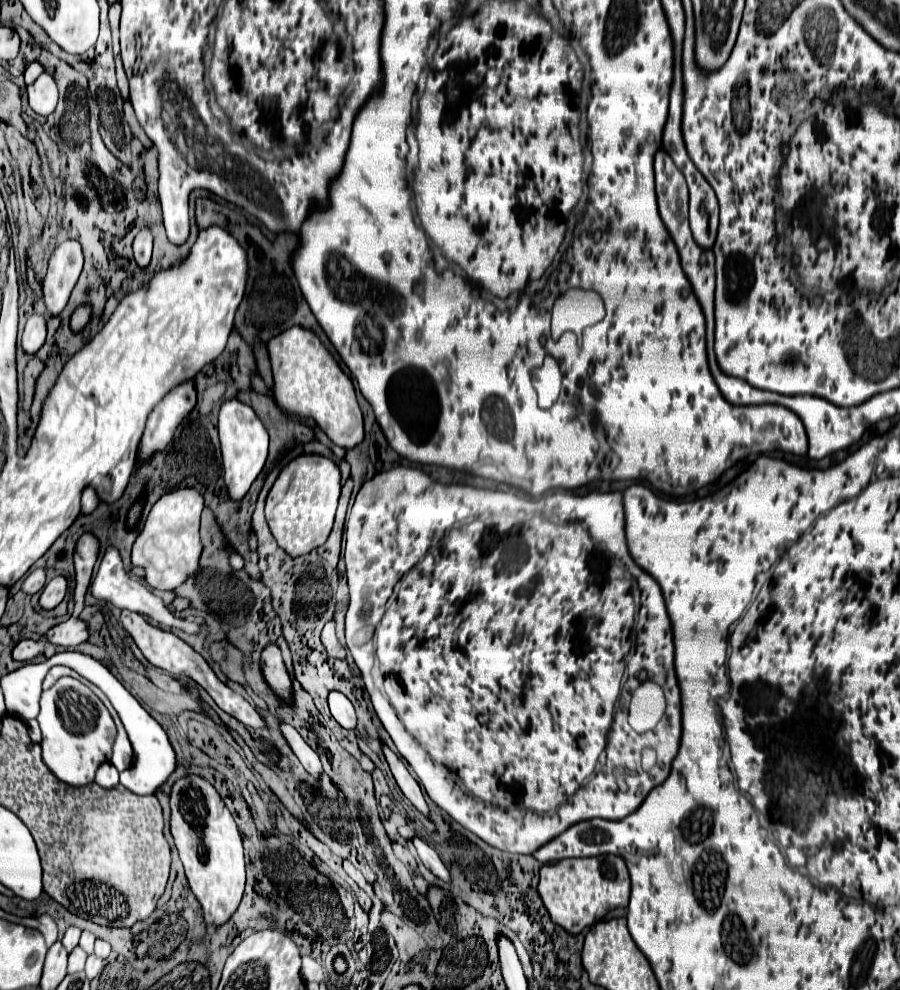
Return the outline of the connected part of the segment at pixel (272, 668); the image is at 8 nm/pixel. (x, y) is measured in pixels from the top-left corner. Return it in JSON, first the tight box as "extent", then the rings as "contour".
{"extent":[265,644,291,694],"contour":[[[277,644],[265,648],[265,680],[269,682],[269,686],[273,686],[273,690],[277,690],[277,694],[289,694],[291,678],[285,670]]]}

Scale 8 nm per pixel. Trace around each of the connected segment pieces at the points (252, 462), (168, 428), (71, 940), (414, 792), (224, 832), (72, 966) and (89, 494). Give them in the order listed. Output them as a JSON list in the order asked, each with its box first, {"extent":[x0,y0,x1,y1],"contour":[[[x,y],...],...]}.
[{"extent":[219,400,269,500],"contour":[[[227,400],[223,402],[219,410],[219,442],[221,442],[221,460],[223,460],[223,480],[227,486],[227,494],[231,500],[243,500],[243,496],[249,492],[253,480],[261,474],[267,450],[269,450],[269,434],[257,414],[239,400]]]},{"extent":[139,382,197,460],"contour":[[[183,382],[173,388],[149,414],[147,428],[139,444],[139,458],[147,460],[157,450],[165,450],[173,440],[175,428],[189,416],[197,402],[197,392],[193,382]]]},{"extent":[61,926,81,952],"contour":[[[75,926],[67,928],[67,932],[65,932],[63,940],[61,940],[67,952],[71,952],[71,950],[73,950],[73,948],[79,944],[79,936],[81,936],[81,930],[79,930],[79,928],[75,928]]]},{"extent":[383,744,429,814],"contour":[[[383,744],[383,754],[385,754],[385,760],[387,760],[387,764],[389,764],[389,768],[391,768],[391,772],[393,772],[395,780],[397,780],[397,786],[401,788],[401,792],[413,802],[413,806],[415,806],[419,812],[429,814],[427,802],[425,802],[425,798],[423,798],[423,794],[421,794],[421,788],[419,788],[417,780],[409,774],[409,770],[407,770],[405,764],[399,760],[399,756],[397,756],[387,744]]]},{"extent":[171,776,245,926],"contour":[[[199,776],[181,778],[171,790],[171,834],[189,886],[203,908],[205,924],[223,926],[237,910],[245,888],[243,844],[237,824],[217,790]]]},{"extent":[67,946,87,974],"contour":[[[77,946],[71,954],[69,954],[69,968],[67,972],[73,974],[73,972],[81,972],[85,968],[85,960],[87,960],[87,954]]]},{"extent":[81,486,97,514],"contour":[[[87,486],[87,488],[83,490],[81,512],[83,512],[83,514],[91,514],[95,508],[97,508],[97,496],[95,496],[95,490],[93,490],[91,486]]]}]

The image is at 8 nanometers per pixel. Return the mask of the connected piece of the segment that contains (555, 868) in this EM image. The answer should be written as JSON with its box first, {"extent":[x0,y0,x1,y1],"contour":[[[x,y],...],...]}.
{"extent":[539,856,629,934],"contour":[[[619,856],[595,858],[569,858],[541,868],[539,896],[551,920],[565,928],[569,934],[579,934],[585,926],[595,924],[607,912],[629,904],[629,872]]]}

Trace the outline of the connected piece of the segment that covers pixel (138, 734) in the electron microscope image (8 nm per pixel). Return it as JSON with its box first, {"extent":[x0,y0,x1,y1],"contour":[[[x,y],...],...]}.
{"extent":[121,706,177,796],"contour":[[[137,706],[137,726],[125,726],[125,730],[133,744],[135,760],[129,770],[121,772],[121,784],[139,796],[155,794],[177,768],[177,754],[169,742],[169,736],[163,730],[163,726],[143,706]]]}

